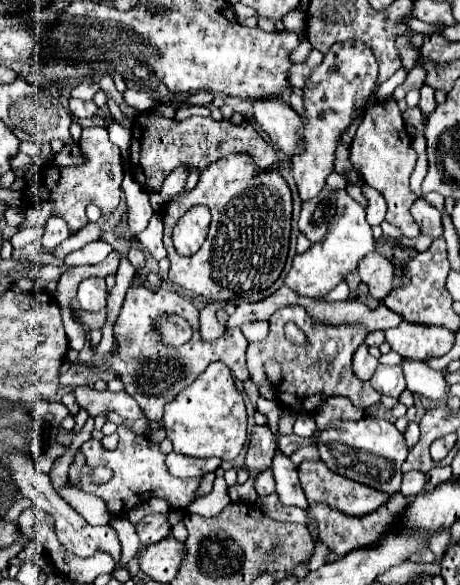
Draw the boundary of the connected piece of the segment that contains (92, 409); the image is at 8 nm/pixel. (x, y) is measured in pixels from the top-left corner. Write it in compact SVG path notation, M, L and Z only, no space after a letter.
M81 386L81 388L75 388L75 396L79 406L85 408L91 416L103 414L103 412L115 412L127 420L135 420L143 416L143 412L139 410L139 404L135 404L135 400L125 392L109 392L109 390L97 392L95 388Z

